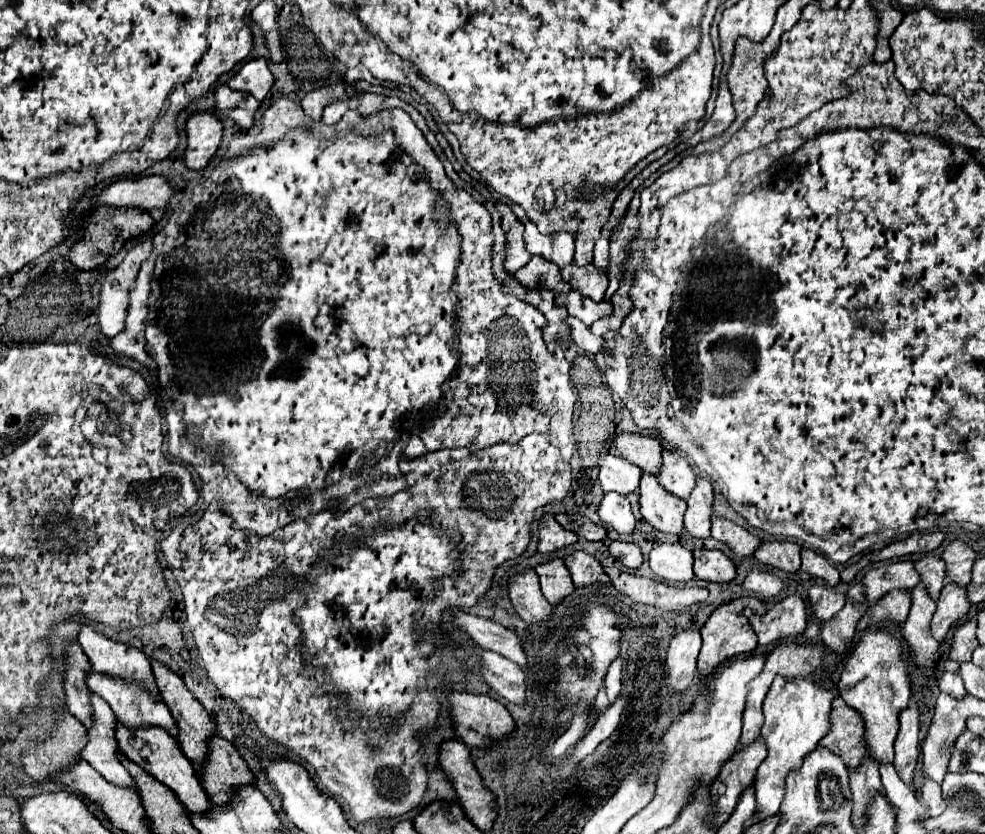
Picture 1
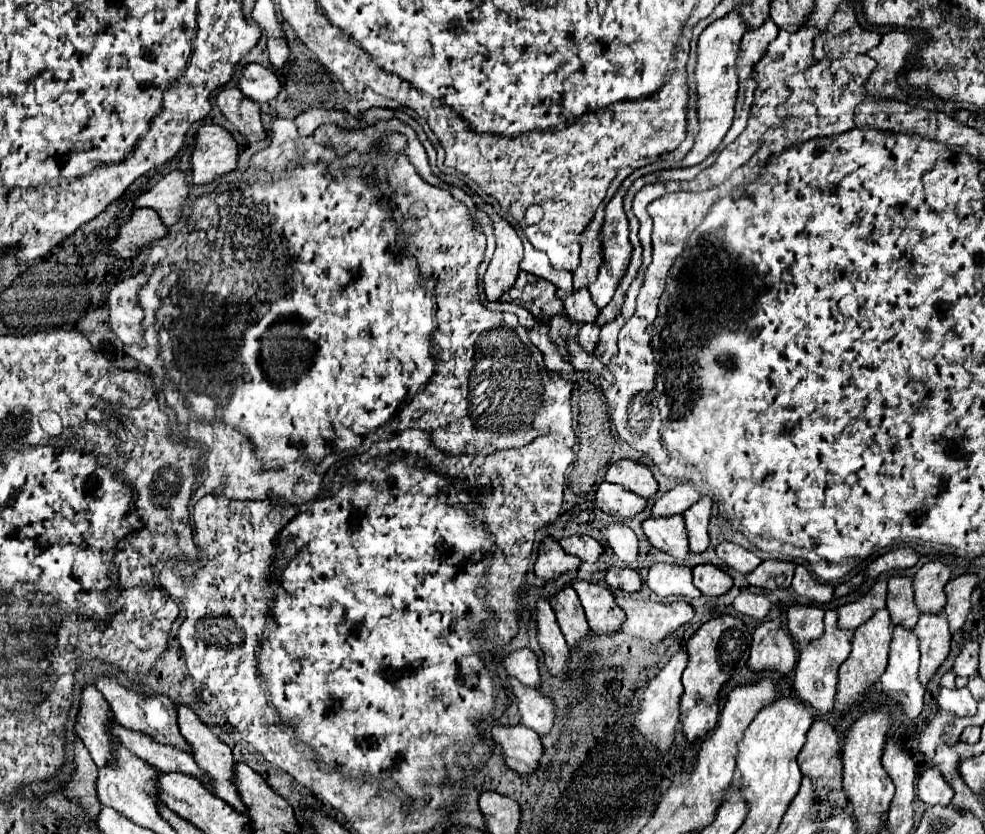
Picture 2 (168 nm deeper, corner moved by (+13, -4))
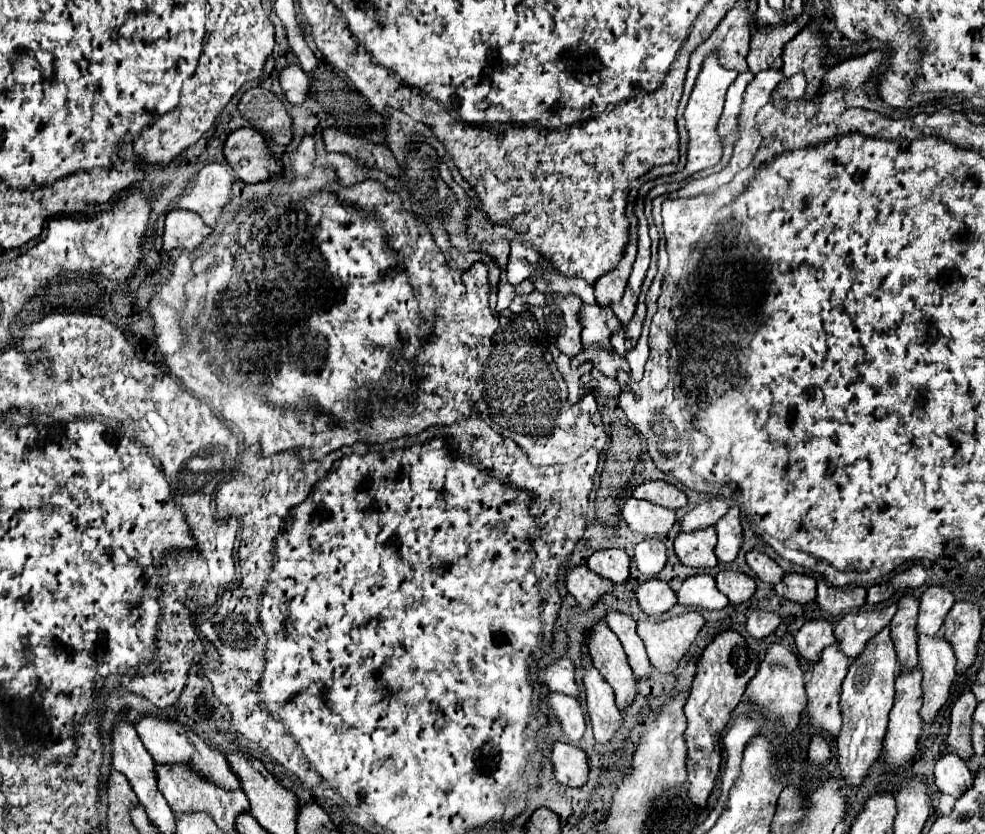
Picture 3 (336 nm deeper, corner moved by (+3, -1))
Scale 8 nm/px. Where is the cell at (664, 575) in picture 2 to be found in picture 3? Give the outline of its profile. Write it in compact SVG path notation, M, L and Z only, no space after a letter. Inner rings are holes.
M704 573L704 575L688 577L682 583L678 591L678 603L684 607L700 607L700 609L718 611L728 605L728 599L724 593L718 591L714 577Z

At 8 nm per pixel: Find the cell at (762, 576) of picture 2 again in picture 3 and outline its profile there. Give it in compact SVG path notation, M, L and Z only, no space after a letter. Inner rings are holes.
M788 573L780 583L774 585L774 591L792 603L806 605L816 599L816 581L808 575Z

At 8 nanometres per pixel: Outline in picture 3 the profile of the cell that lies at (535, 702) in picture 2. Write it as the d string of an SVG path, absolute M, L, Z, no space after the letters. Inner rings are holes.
M550 693L548 703L554 711L556 721L562 725L564 733L572 743L578 743L586 731L586 717L578 703L578 699L572 699L564 693Z

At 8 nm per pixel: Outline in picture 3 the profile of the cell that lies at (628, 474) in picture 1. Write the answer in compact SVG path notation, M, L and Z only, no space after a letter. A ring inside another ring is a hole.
M630 497L624 503L622 517L632 531L638 531L646 537L658 537L658 539L664 539L674 527L674 523L678 521L674 511L656 507L654 503L640 501L634 497Z

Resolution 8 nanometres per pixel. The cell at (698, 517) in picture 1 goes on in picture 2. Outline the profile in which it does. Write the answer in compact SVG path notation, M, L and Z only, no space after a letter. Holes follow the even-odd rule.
M700 496L698 502L694 502L682 516L688 532L688 546L692 552L704 552L710 544L708 538L708 520L710 520L710 508L712 500L710 496Z

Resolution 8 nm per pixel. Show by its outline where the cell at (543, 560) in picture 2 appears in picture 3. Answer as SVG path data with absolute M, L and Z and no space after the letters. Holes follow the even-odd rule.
M572 567L568 571L566 589L576 597L582 609L592 609L600 597L614 591L614 583L608 579L600 579L600 575L586 567Z

